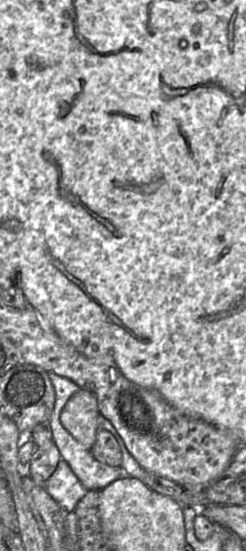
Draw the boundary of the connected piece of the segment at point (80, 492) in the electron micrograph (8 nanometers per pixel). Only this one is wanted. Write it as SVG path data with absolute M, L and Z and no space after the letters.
M62 459L44 486L47 493L67 512L74 511L88 492L69 464Z

